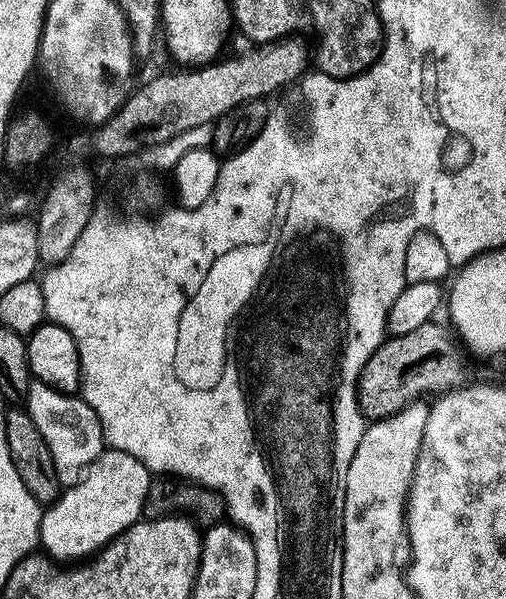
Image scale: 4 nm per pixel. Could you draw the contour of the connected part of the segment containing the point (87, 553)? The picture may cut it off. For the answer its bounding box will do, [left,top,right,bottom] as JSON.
[40,448,154,564]

